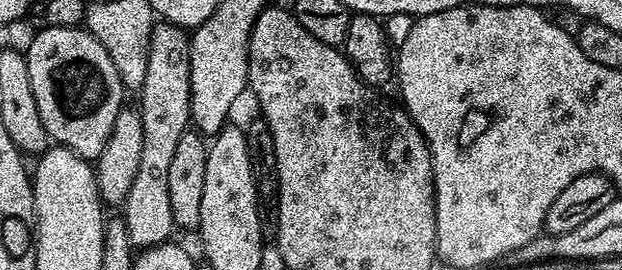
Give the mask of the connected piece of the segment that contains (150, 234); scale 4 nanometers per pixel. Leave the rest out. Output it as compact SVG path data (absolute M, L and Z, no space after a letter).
M157 23L153 26L147 55L147 76L139 90L139 112L143 123L143 143L139 151L139 171L135 171L123 206L123 220L131 243L138 250L166 244L175 233L171 199L167 199L167 174L179 139L190 128L191 59L190 34L178 25Z

